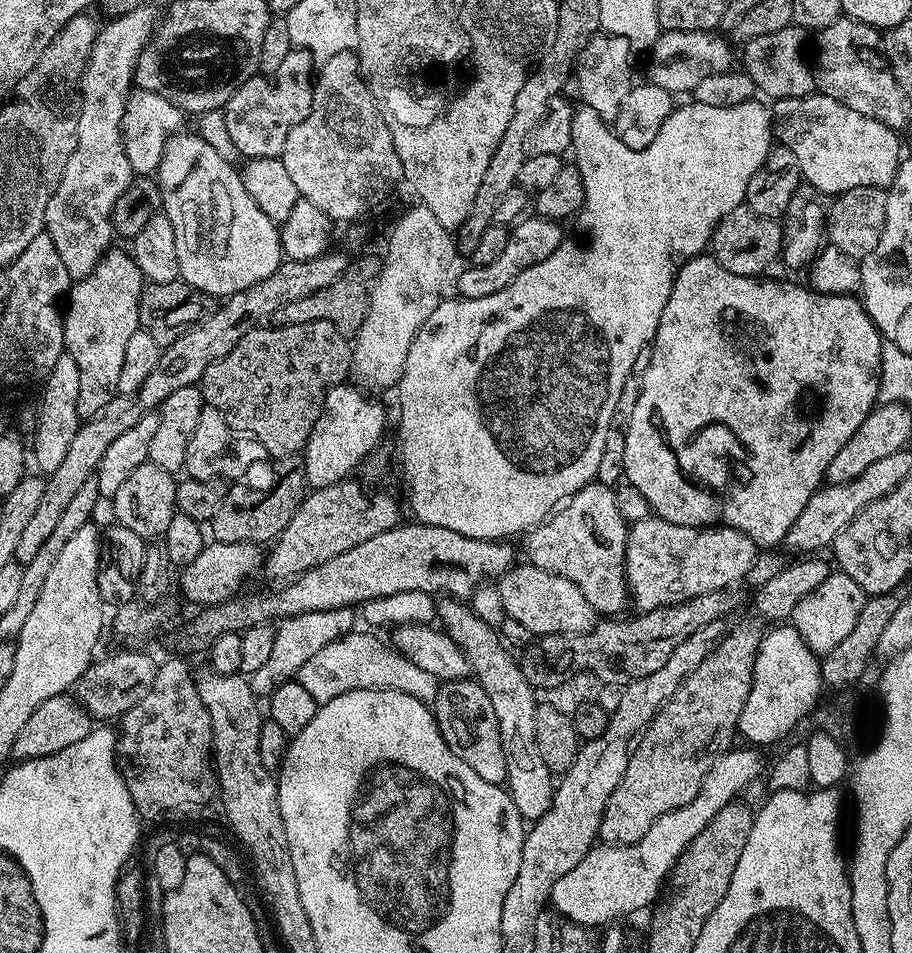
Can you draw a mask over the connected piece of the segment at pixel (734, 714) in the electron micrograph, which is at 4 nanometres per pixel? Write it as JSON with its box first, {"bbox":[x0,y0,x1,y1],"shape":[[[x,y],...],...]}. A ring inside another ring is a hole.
{"bbox":[599,628,761,844],"shape":[[[736,628],[727,633],[724,639],[695,670],[678,686],[671,700],[667,700],[660,708],[660,713],[652,719],[652,723],[644,731],[644,735],[636,741],[626,762],[626,774],[622,774],[622,782],[614,790],[603,812],[599,839],[606,844],[632,844],[642,838],[650,826],[666,812],[688,804],[698,794],[702,780],[711,764],[723,752],[733,747],[737,739],[742,706],[746,706],[746,698],[752,689],[754,662],[760,649],[761,629]]]}

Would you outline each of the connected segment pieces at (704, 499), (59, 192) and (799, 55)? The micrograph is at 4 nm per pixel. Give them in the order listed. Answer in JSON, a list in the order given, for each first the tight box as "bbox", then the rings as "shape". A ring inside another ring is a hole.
[{"bbox":[624,254,885,550],"shape":[[[711,254],[698,255],[680,265],[670,290],[670,298],[666,302],[666,310],[662,310],[660,315],[656,337],[650,345],[652,357],[642,378],[638,406],[634,406],[634,414],[626,430],[624,476],[627,483],[632,484],[646,498],[651,511],[666,522],[702,528],[716,526],[723,521],[727,527],[742,530],[742,534],[749,536],[761,549],[772,550],[783,545],[790,526],[794,526],[798,514],[802,514],[802,506],[806,506],[816,489],[825,483],[824,475],[830,462],[834,462],[834,454],[838,454],[838,450],[842,450],[842,446],[854,438],[862,422],[866,422],[876,407],[880,394],[880,359],[885,341],[863,303],[855,295],[827,296],[813,292],[803,283],[783,284],[780,280],[764,279],[768,278],[730,274],[730,270],[723,268]],[[717,426],[730,430],[726,436],[729,441],[717,433]],[[738,446],[744,446],[746,452],[739,453]]]},{"bbox":[44,3,158,281],"shape":[[[149,3],[138,10],[130,10],[126,14],[109,19],[107,21],[109,24],[105,28],[103,25],[103,28],[96,33],[96,41],[88,55],[88,65],[84,67],[84,77],[80,79],[80,117],[76,149],[74,154],[70,154],[70,162],[66,162],[66,170],[62,170],[60,184],[46,206],[44,219],[44,231],[50,234],[50,238],[54,238],[58,258],[62,258],[62,266],[66,266],[73,281],[90,275],[105,252],[113,247],[112,211],[118,198],[122,198],[122,194],[132,185],[134,179],[130,158],[126,158],[124,135],[120,127],[128,94],[134,84],[136,63],[156,31],[158,12],[156,16],[154,8]]]},{"bbox":[742,24,817,102],"shape":[[[797,24],[786,26],[786,30],[777,30],[774,34],[766,34],[763,38],[743,41],[744,64],[742,70],[752,79],[757,93],[769,96],[769,101],[775,102],[794,98],[795,96],[807,96],[817,91],[816,73],[813,65],[804,57],[805,29]]]}]

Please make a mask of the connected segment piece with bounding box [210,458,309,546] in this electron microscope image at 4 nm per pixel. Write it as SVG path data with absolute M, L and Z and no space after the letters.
M284 458L279 461L280 477L273 482L272 488L259 492L256 488L247 488L244 482L229 487L218 514L210 522L210 536L213 541L246 542L247 544L267 545L275 541L280 531L294 518L294 510L304 501L308 479L304 473L304 462L300 458Z

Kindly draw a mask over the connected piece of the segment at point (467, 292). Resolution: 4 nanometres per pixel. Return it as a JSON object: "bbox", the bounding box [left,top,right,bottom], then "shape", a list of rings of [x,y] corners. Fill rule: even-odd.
{"bbox":[454,214,566,300],"shape":[[[532,214],[521,219],[511,229],[508,245],[506,250],[502,250],[502,255],[486,266],[477,264],[468,266],[468,269],[460,277],[458,277],[459,275],[455,277],[454,288],[456,284],[457,290],[460,291],[457,293],[466,300],[486,298],[486,294],[498,294],[498,290],[510,286],[514,282],[514,278],[518,278],[518,274],[522,274],[522,270],[542,262],[542,258],[550,258],[550,254],[554,254],[554,250],[558,250],[558,246],[566,238],[566,232],[560,228],[563,227],[557,221],[548,220],[544,216]]]}

